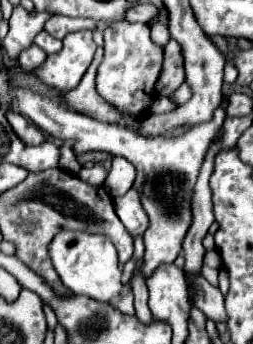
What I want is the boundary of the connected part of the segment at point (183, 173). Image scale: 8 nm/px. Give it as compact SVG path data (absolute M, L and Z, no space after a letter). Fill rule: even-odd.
M19 90L17 104L19 104L21 114L33 120L43 132L63 142L73 142L75 154L99 150L111 156L123 156L137 168L137 180L133 188L137 188L137 192L141 194L143 208L151 220L149 228L145 230L145 256L143 256L143 266L139 268L139 272L143 274L143 278L149 278L155 272L155 268L159 268L161 264L173 264L181 252L183 236L191 224L189 200L193 194L193 186L195 186L201 162L217 130L221 128L225 120L223 106L215 108L211 122L205 122L203 126L193 126L183 136L165 140L165 138L143 138L131 130L95 122L87 116L71 112L65 106L59 106L59 102L55 100L43 98L39 94L31 94L27 90Z

